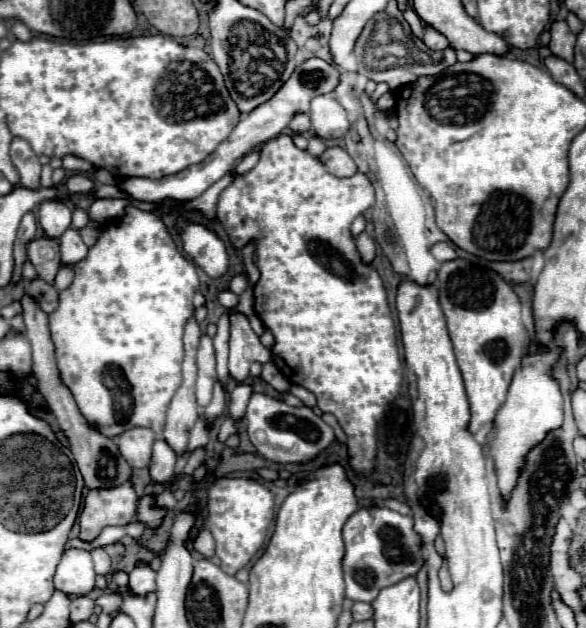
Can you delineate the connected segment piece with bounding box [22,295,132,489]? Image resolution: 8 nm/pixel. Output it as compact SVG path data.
M22 297L22 307L24 307L24 323L26 323L26 337L32 345L32 371L38 379L38 389L44 395L44 399L48 401L50 411L54 413L60 431L64 433L64 437L68 439L68 447L78 463L78 469L84 477L86 487L90 489L98 489L98 487L114 487L114 485L122 485L122 481L130 479L130 465L126 463L126 459L120 455L118 445L102 435L96 427L92 427L84 415L80 413L70 389L62 383L60 379L60 371L56 365L56 357L54 357L54 343L50 337L50 329L48 329L48 315L42 313L42 309L38 309L36 301L30 301L30 297Z

